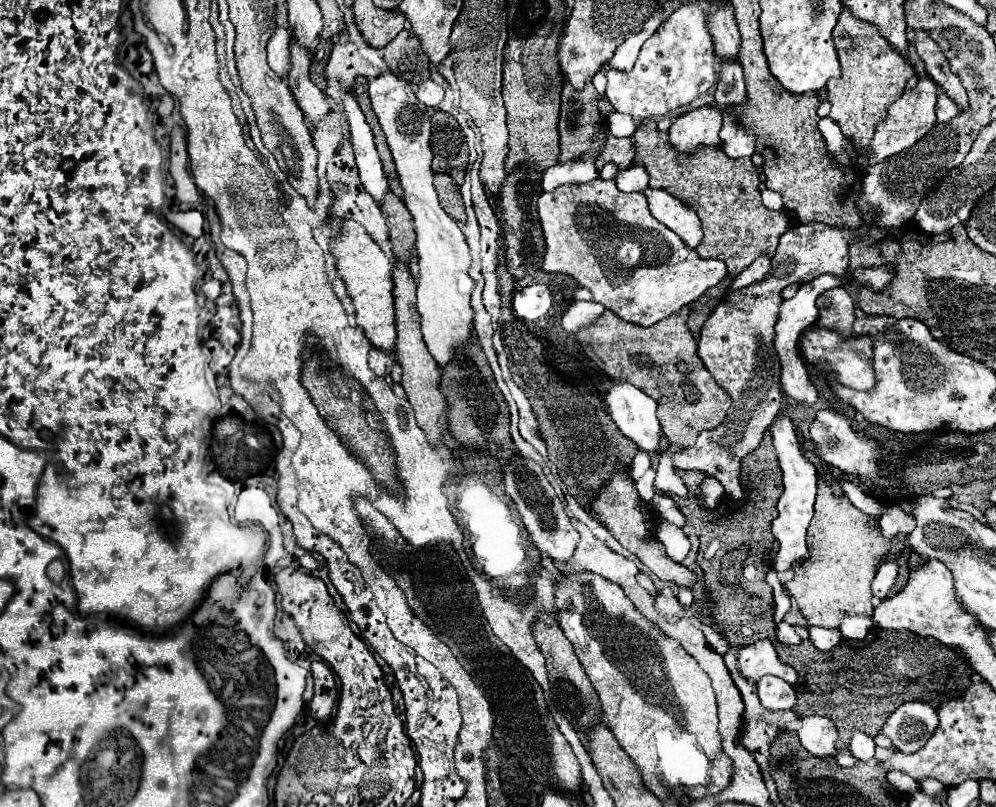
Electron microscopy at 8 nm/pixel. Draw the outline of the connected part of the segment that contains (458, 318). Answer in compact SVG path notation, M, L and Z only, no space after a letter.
M382 74L368 84L368 94L372 110L386 134L400 188L404 192L404 204L414 220L416 248L420 260L420 280L418 280L418 312L424 342L440 366L446 366L454 356L460 356L464 346L470 342L474 310L470 306L470 292L474 290L474 280L468 276L470 254L468 244L458 228L458 224L448 218L436 198L432 186L432 150L430 150L430 114L428 108L418 102L408 82L396 78L394 74Z

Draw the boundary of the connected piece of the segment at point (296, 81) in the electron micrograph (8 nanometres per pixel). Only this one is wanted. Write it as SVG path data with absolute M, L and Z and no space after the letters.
M292 38L290 50L292 50L292 70L288 76L288 86L300 110L304 112L304 118L312 124L322 116L326 116L330 108L324 100L324 92L310 80L310 74L308 74L310 60L312 60L310 50L306 50L306 46L302 46L296 38Z

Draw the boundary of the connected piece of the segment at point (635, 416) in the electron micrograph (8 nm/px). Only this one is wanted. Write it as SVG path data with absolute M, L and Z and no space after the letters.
M610 382L604 402L620 432L632 438L640 450L652 452L660 444L656 402L630 382Z

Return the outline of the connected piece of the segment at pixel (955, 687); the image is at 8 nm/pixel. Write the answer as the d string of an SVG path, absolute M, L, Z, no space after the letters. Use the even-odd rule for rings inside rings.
M870 630L870 634L864 640L848 640L842 638L840 644L836 644L832 650L822 652L812 646L810 640L800 642L798 646L778 644L780 650L784 650L784 662L790 664L798 672L798 698L800 702L806 700L806 712L796 712L798 716L804 714L820 714L830 718L836 725L839 733L837 749L846 749L849 746L854 730L862 730L868 736L876 736L880 728L884 726L886 718L904 702L920 700L934 708L944 704L946 700L960 696L970 684L972 668L970 664L952 648L942 646L934 638L922 638L908 630Z

